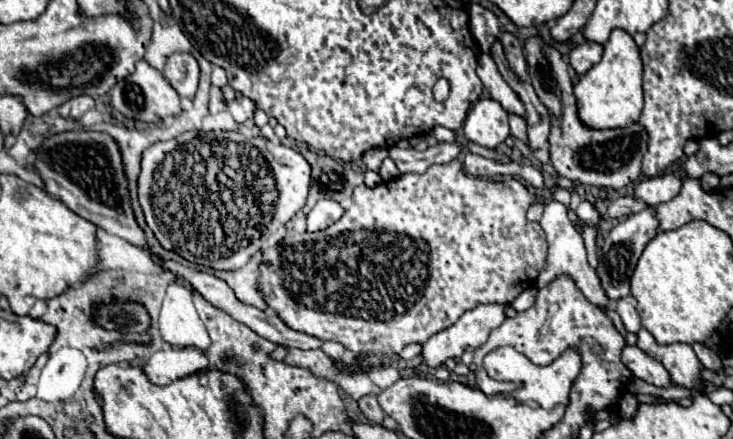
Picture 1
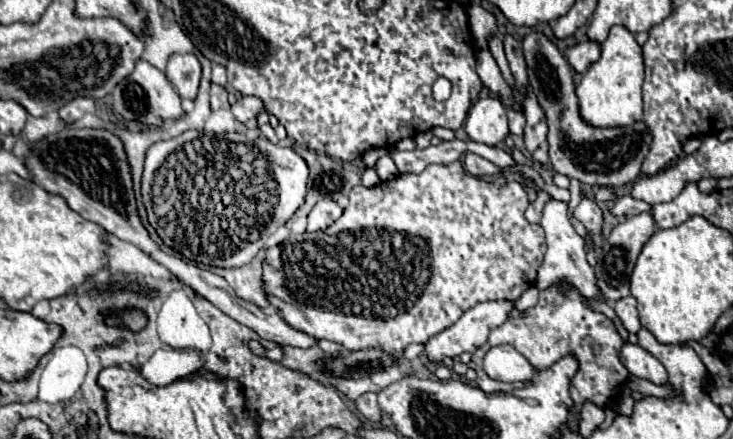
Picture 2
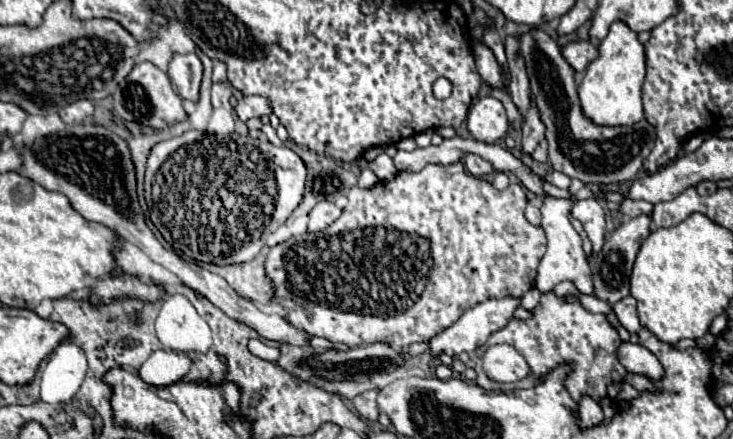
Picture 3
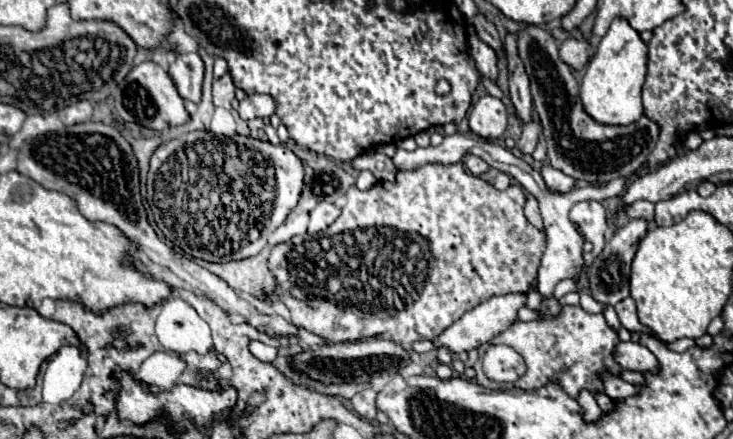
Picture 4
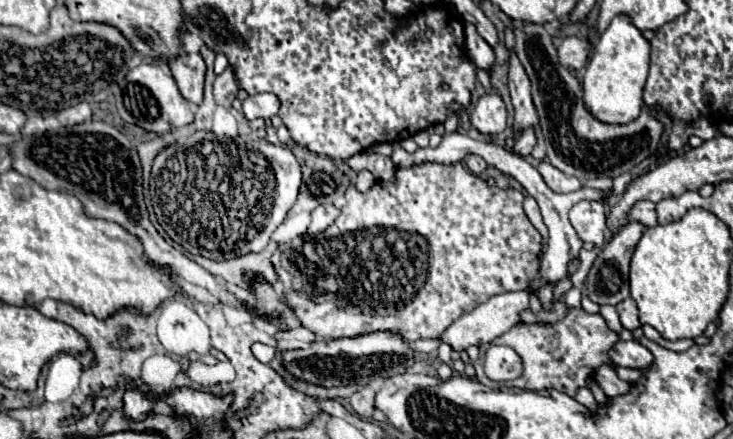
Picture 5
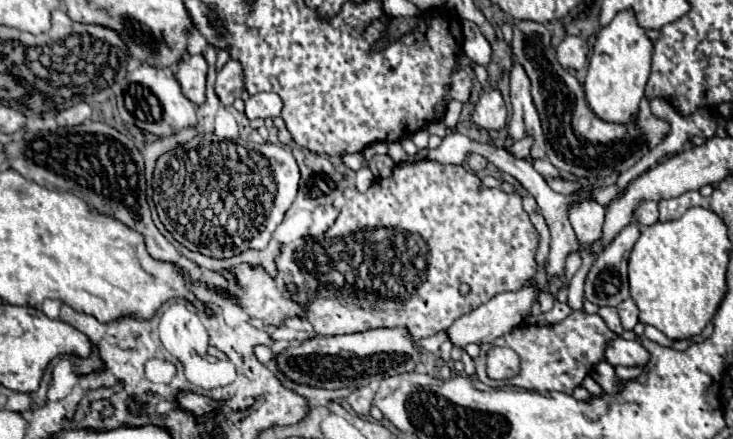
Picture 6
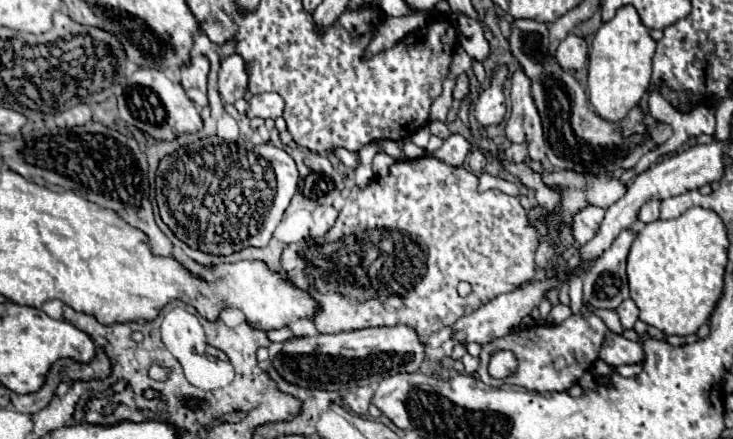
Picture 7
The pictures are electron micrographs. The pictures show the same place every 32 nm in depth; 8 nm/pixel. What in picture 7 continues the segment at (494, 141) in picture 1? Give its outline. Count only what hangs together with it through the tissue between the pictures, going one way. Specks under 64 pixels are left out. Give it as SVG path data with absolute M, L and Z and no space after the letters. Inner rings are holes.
M492 82L490 88L480 92L480 98L476 102L476 120L480 126L490 128L502 124L504 116L506 116L506 106L504 106L502 84Z

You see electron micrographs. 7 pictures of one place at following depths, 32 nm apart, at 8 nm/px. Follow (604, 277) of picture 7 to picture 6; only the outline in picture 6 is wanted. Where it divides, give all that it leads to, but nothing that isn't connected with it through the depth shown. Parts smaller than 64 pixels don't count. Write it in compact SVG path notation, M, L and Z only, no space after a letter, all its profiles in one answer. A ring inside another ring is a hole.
M632 222L596 256L592 268L586 276L586 288L584 288L586 300L590 300L598 306L618 306L622 300L626 300L630 296L630 290L628 290L628 258L630 258L630 252L632 252L638 238L640 238L640 226L636 222Z

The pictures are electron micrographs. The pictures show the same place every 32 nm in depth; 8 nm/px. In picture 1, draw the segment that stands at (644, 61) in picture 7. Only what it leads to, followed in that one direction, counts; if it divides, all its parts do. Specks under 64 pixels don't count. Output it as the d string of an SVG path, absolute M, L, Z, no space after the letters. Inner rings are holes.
M614 30L604 44L602 60L592 66L574 86L578 118L586 128L608 130L626 128L638 122L642 112L642 60L632 36L624 30Z

